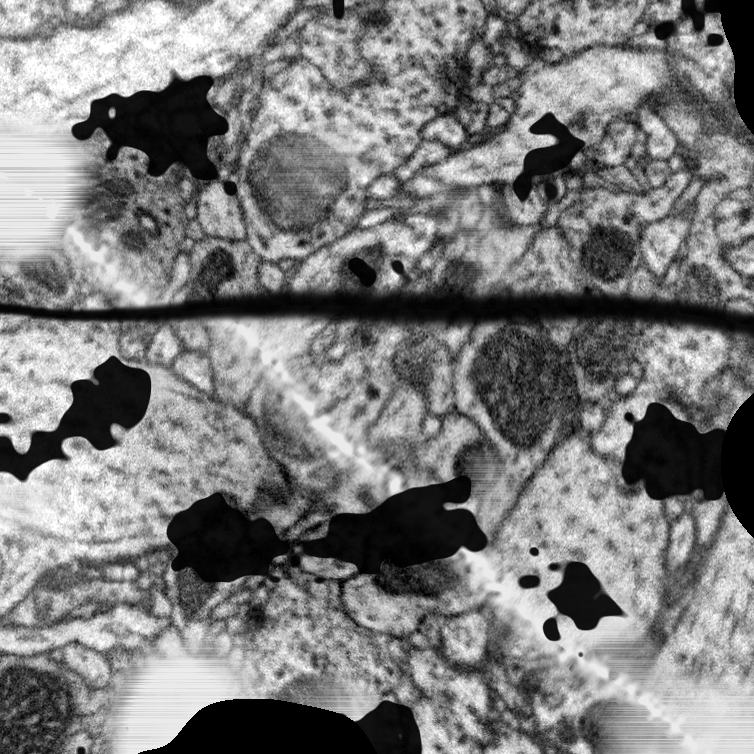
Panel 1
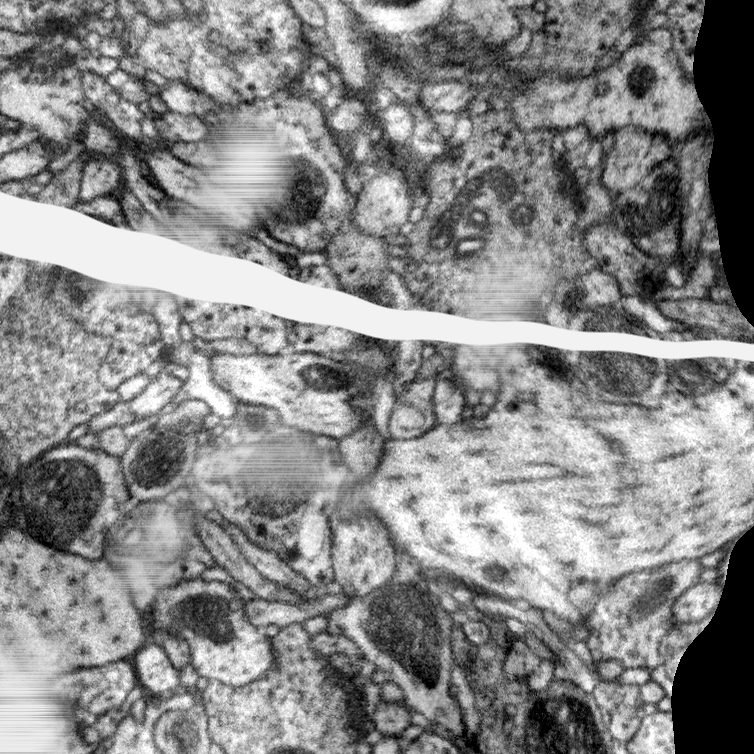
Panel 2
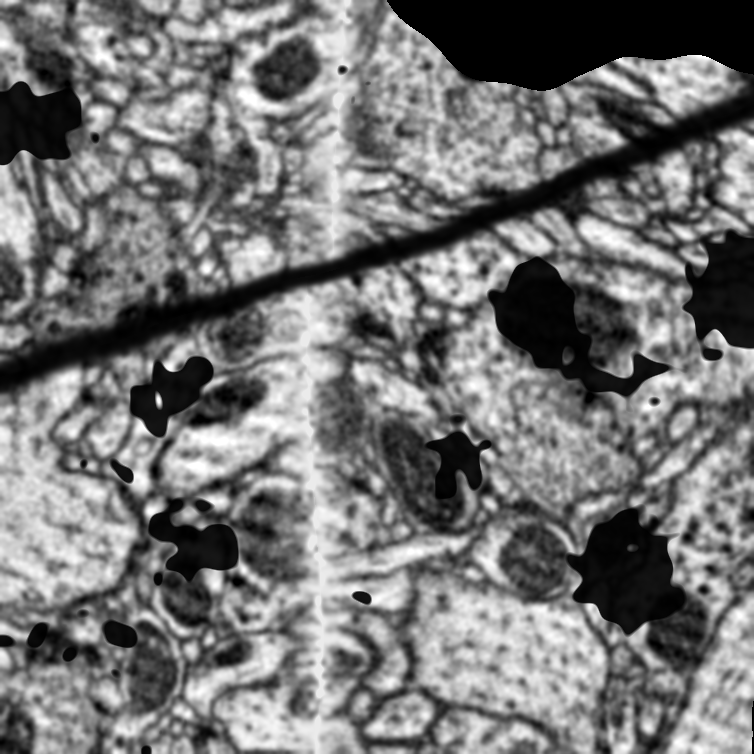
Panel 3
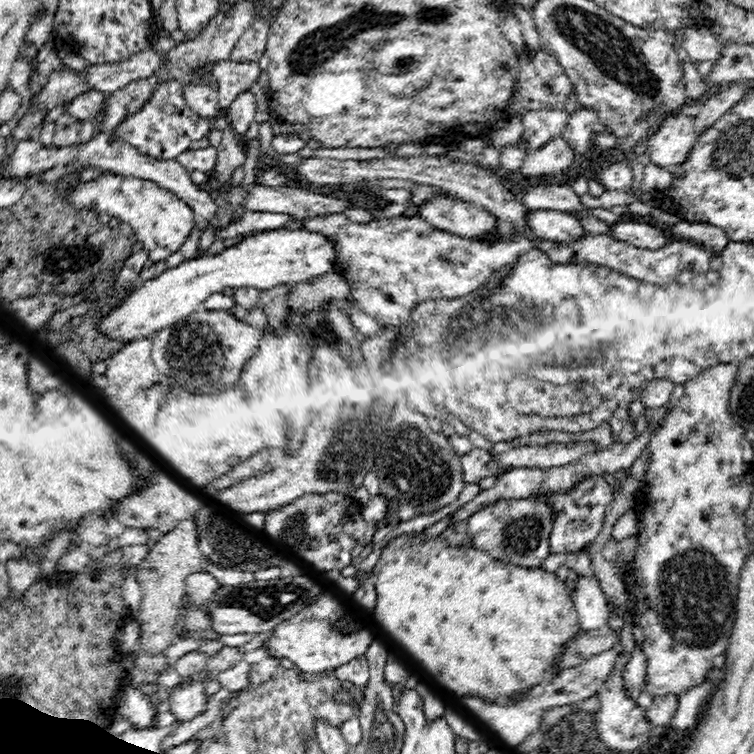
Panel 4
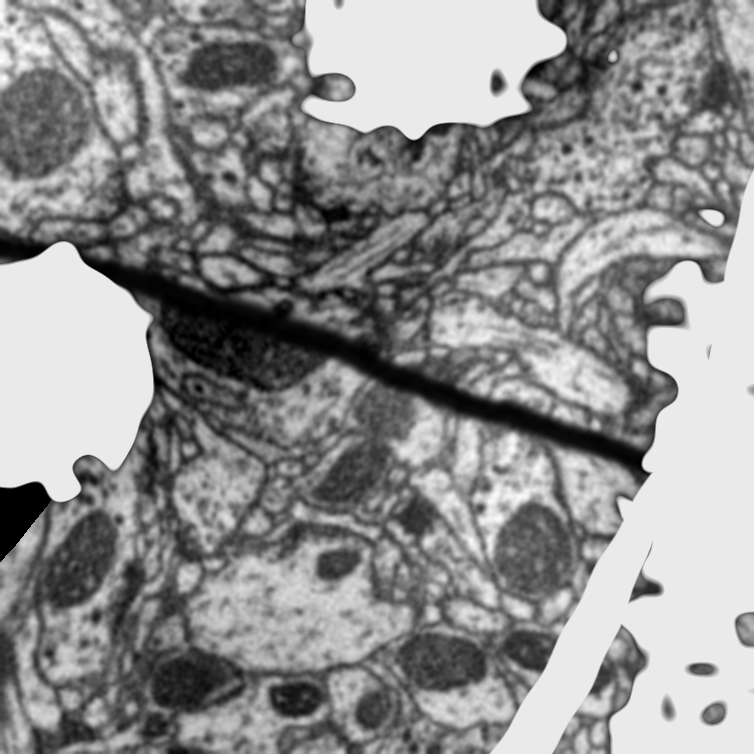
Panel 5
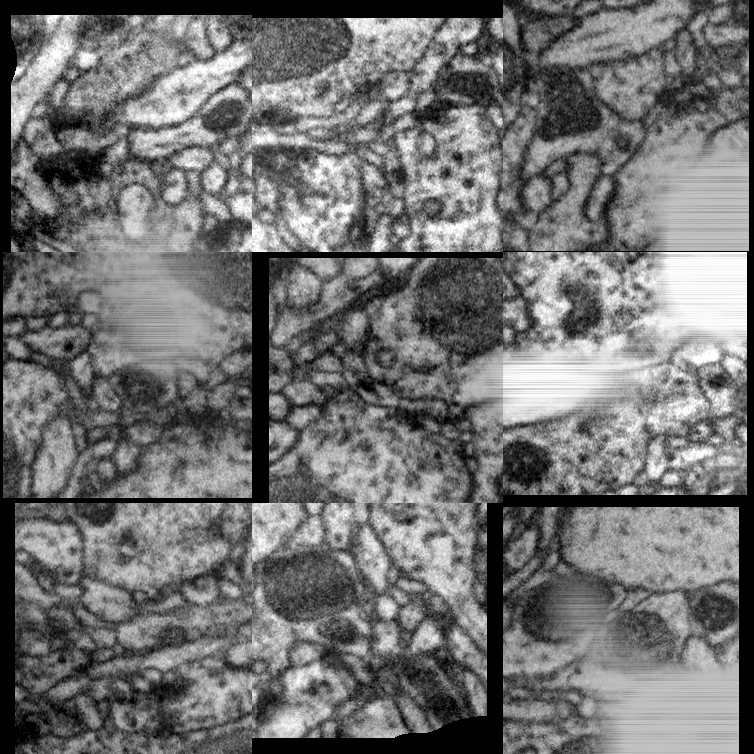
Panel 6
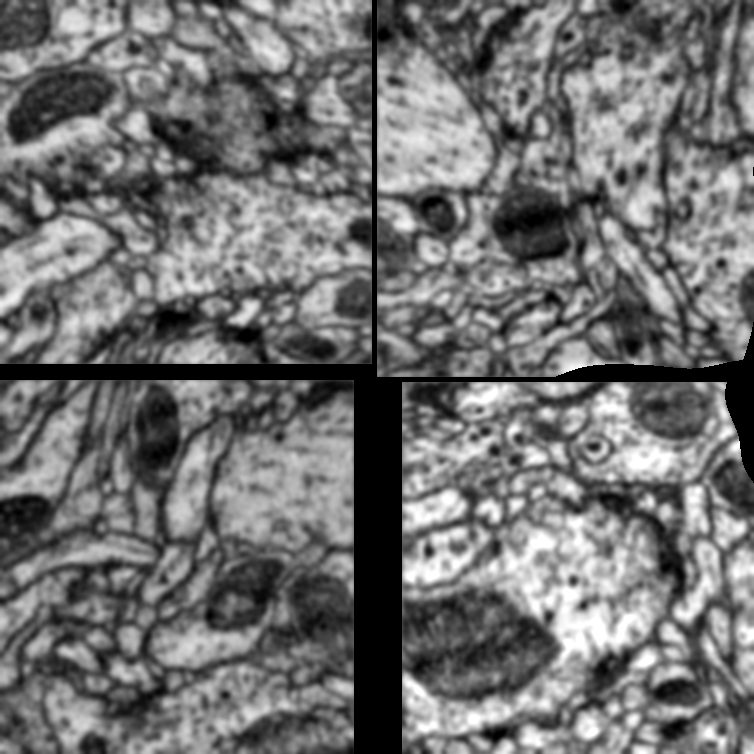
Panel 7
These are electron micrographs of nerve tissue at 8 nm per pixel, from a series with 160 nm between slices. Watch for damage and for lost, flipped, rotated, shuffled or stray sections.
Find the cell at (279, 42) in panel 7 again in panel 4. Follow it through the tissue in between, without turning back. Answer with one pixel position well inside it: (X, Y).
(448, 214)

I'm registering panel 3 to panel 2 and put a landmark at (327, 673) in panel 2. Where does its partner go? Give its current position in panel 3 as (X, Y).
(209, 734)

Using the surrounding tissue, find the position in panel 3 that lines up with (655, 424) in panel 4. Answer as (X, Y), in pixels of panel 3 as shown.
(659, 468)

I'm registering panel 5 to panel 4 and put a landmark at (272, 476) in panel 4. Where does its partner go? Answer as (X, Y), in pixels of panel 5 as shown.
(481, 471)

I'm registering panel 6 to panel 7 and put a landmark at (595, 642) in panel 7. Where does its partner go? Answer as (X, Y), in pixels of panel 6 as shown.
(361, 34)

